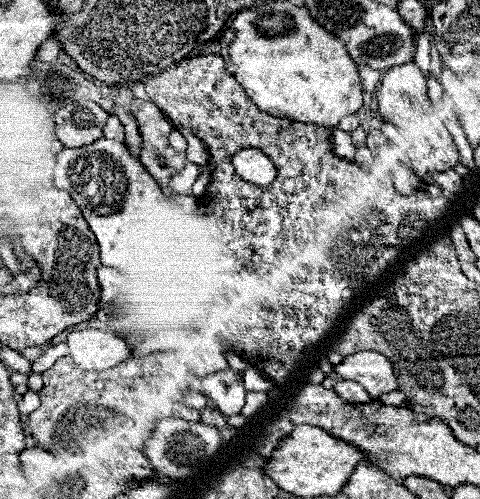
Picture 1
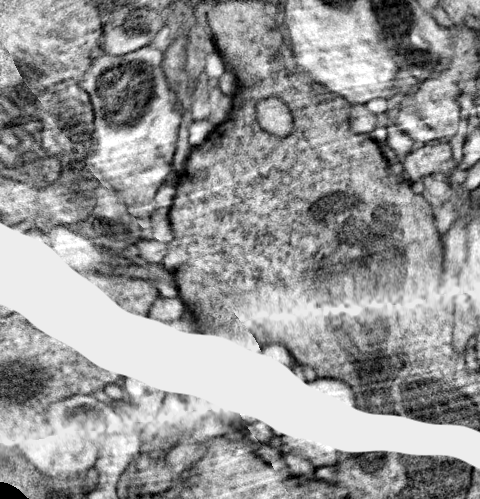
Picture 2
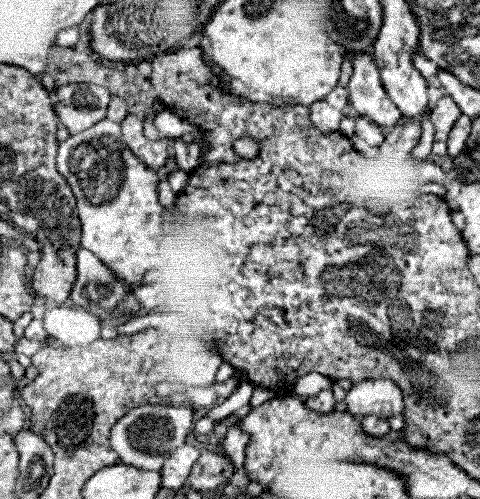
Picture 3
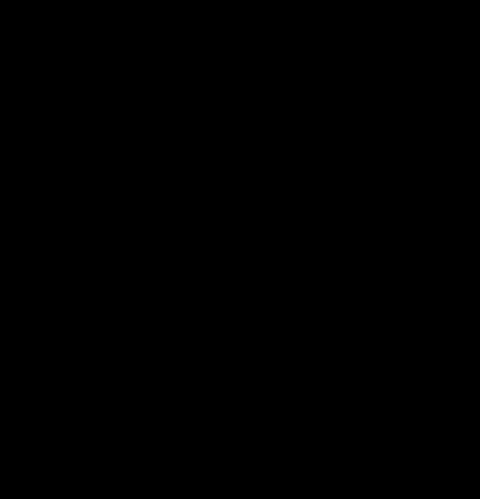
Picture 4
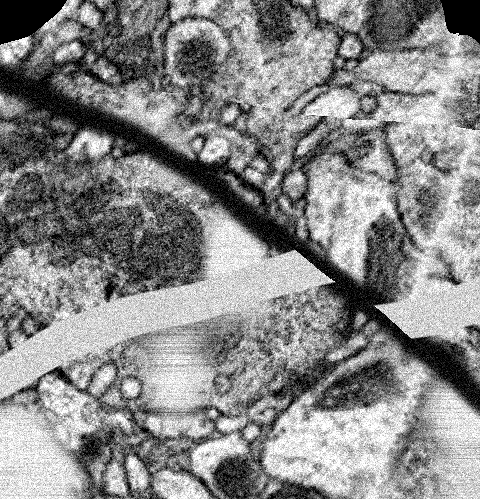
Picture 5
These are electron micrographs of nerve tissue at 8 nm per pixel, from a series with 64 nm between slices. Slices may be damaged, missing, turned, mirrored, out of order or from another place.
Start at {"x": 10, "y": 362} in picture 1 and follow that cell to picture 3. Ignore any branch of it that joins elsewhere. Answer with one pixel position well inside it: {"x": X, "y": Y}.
{"x": 30, "y": 348}

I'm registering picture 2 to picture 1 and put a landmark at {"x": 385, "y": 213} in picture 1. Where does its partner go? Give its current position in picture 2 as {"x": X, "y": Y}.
{"x": 365, "y": 201}

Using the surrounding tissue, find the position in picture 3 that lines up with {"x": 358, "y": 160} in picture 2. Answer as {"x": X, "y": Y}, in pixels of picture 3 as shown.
{"x": 337, "y": 164}

